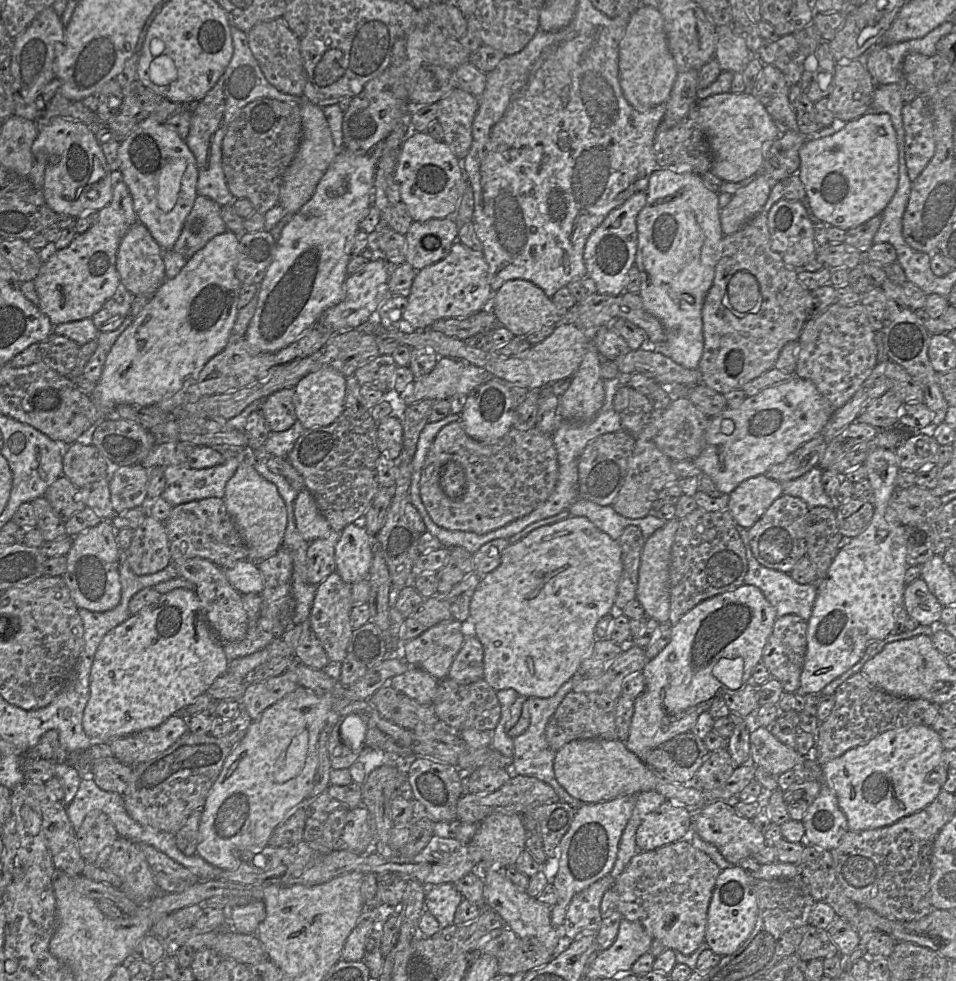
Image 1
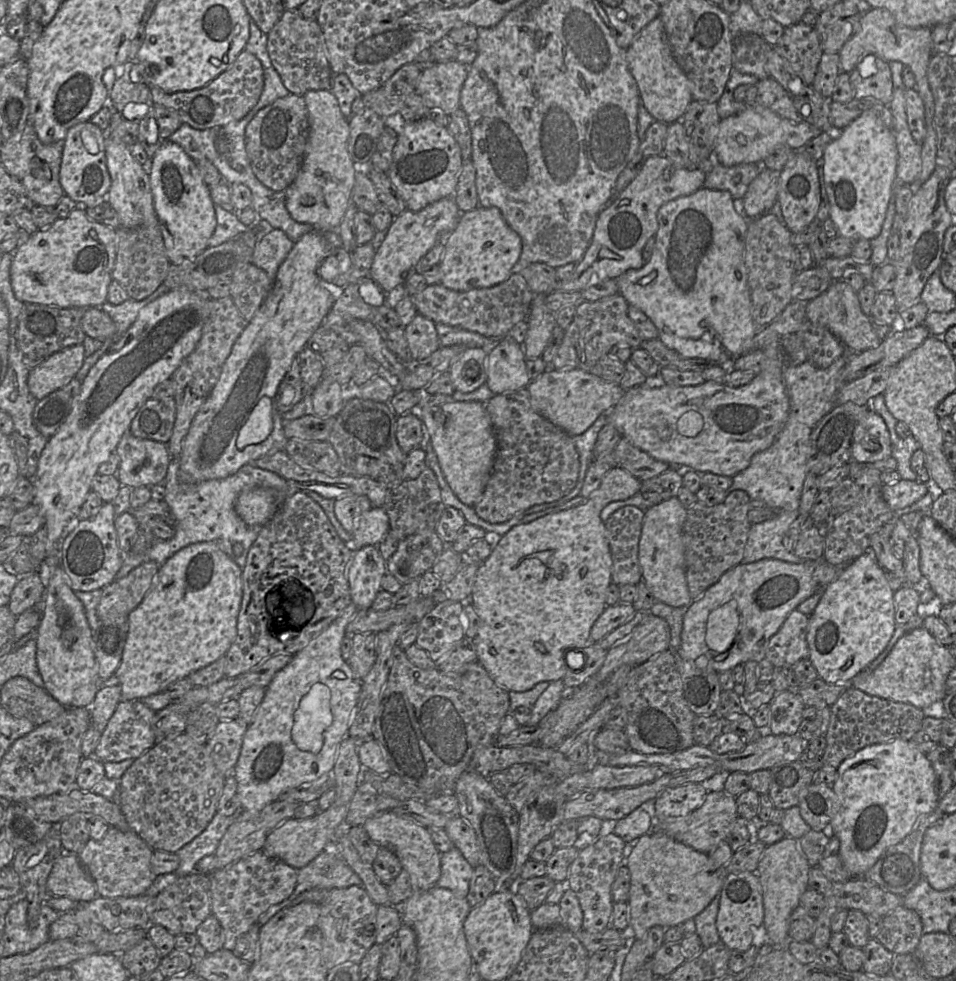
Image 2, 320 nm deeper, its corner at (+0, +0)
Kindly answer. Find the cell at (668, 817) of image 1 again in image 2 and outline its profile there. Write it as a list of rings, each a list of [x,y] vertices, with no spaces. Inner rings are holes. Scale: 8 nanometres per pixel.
[[[687,783],[665,789],[655,798],[658,821],[677,819],[701,807],[708,790],[702,783]]]

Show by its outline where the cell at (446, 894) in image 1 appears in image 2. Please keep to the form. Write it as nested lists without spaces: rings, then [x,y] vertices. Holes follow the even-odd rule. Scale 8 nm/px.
[[[457,847],[440,853],[441,875],[437,886],[449,889],[459,897],[466,897],[474,868]]]

